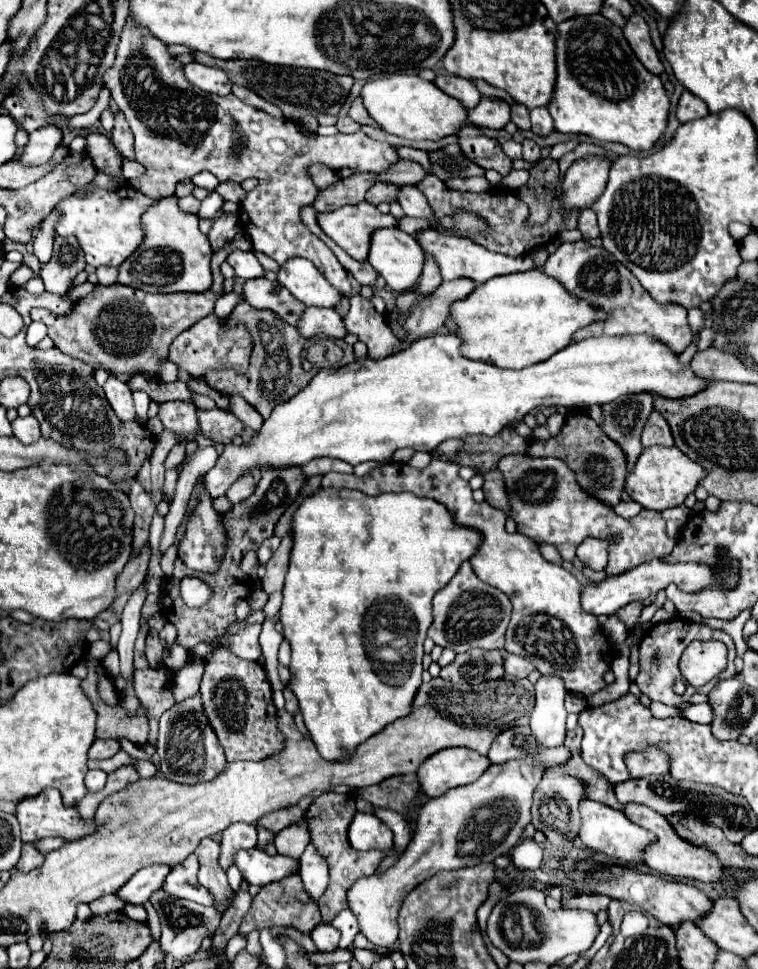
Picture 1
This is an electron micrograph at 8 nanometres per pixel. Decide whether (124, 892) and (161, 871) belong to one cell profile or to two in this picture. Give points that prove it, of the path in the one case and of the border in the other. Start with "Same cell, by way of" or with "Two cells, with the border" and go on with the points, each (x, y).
Same cell, by way of (135, 882), (152, 879)

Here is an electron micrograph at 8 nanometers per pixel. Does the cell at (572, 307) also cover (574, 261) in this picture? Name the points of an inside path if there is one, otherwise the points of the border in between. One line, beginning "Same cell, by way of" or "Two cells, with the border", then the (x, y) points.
Two cells, with the border (546, 273), (561, 283), (570, 294), (584, 299), (588, 304), (600, 309)

